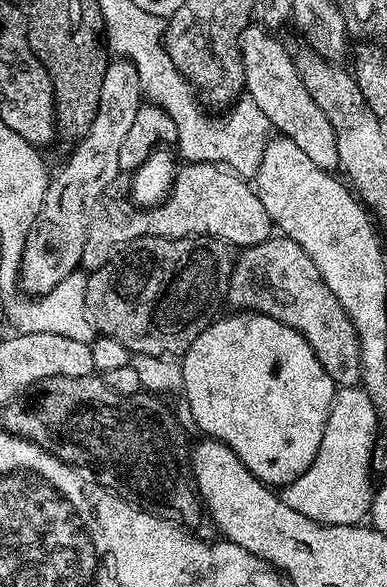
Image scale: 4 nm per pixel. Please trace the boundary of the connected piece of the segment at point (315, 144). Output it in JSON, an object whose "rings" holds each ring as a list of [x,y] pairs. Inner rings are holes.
{"rings":[[[249,25],[240,38],[247,98],[252,99],[254,105],[258,105],[258,109],[262,109],[262,113],[266,113],[269,124],[275,130],[277,127],[280,130],[277,132],[283,138],[294,141],[294,145],[298,145],[298,149],[302,149],[302,153],[306,153],[306,157],[310,157],[310,161],[314,161],[314,165],[318,165],[324,171],[335,172],[339,168],[340,158],[334,129],[330,125],[330,121],[326,121],[326,113],[322,113],[322,109],[318,109],[314,97],[310,97],[310,93],[306,93],[306,85],[302,85],[302,77],[298,77],[298,69],[292,60],[292,51],[284,48],[272,35],[275,34],[267,27]]]}

